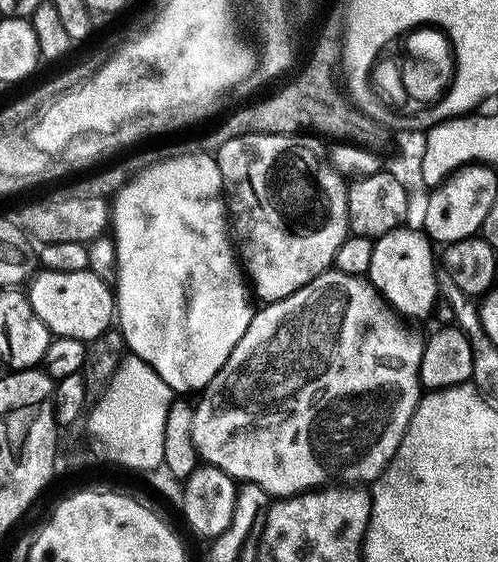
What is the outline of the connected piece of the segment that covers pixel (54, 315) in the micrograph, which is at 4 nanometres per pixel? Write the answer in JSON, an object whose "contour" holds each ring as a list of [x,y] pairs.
{"contour":[[[41,269],[31,279],[26,293],[34,312],[42,324],[46,324],[49,335],[57,338],[73,338],[89,344],[113,325],[116,314],[113,287],[89,269],[82,272],[50,272]]]}

